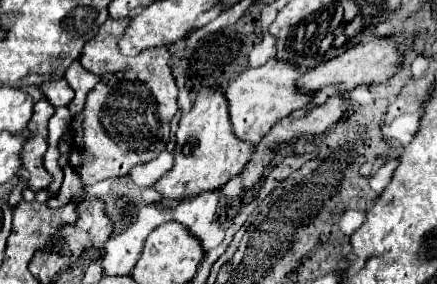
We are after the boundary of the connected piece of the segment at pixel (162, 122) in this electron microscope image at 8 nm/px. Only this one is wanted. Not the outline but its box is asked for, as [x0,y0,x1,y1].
[68,17,178,185]

